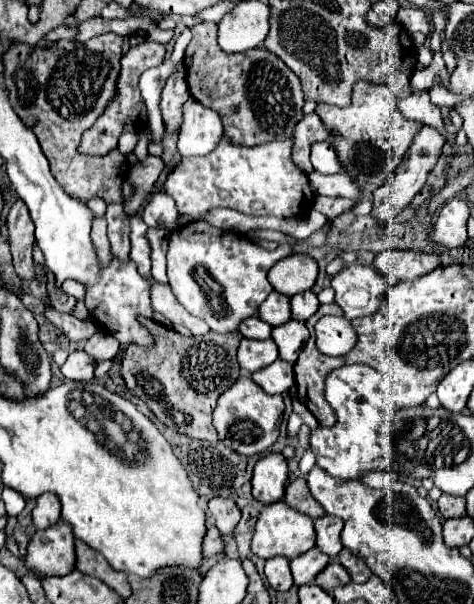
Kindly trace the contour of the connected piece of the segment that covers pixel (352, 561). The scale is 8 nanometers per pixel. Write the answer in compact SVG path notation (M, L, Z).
M343 550L337 556L337 560L351 574L353 582L367 582L373 576L373 572L367 568L367 564L359 556L353 556L349 550Z

